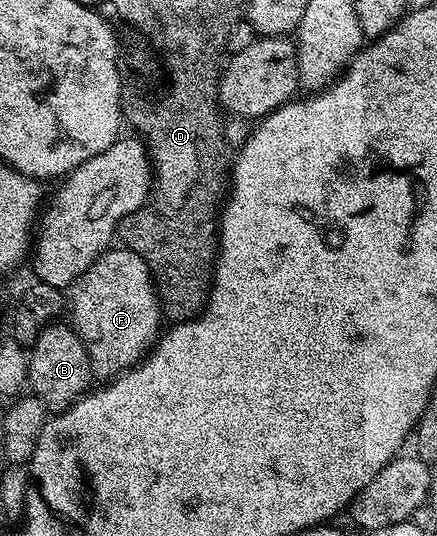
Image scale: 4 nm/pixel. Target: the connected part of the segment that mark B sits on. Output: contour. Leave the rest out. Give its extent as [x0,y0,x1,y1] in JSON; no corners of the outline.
[28,321,91,409]

